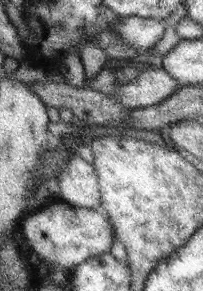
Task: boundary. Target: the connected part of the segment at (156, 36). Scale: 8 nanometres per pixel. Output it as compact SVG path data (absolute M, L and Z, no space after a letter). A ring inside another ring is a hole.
M121 17L115 23L114 30L121 40L130 47L146 54L162 39L166 29L166 20L162 18Z

